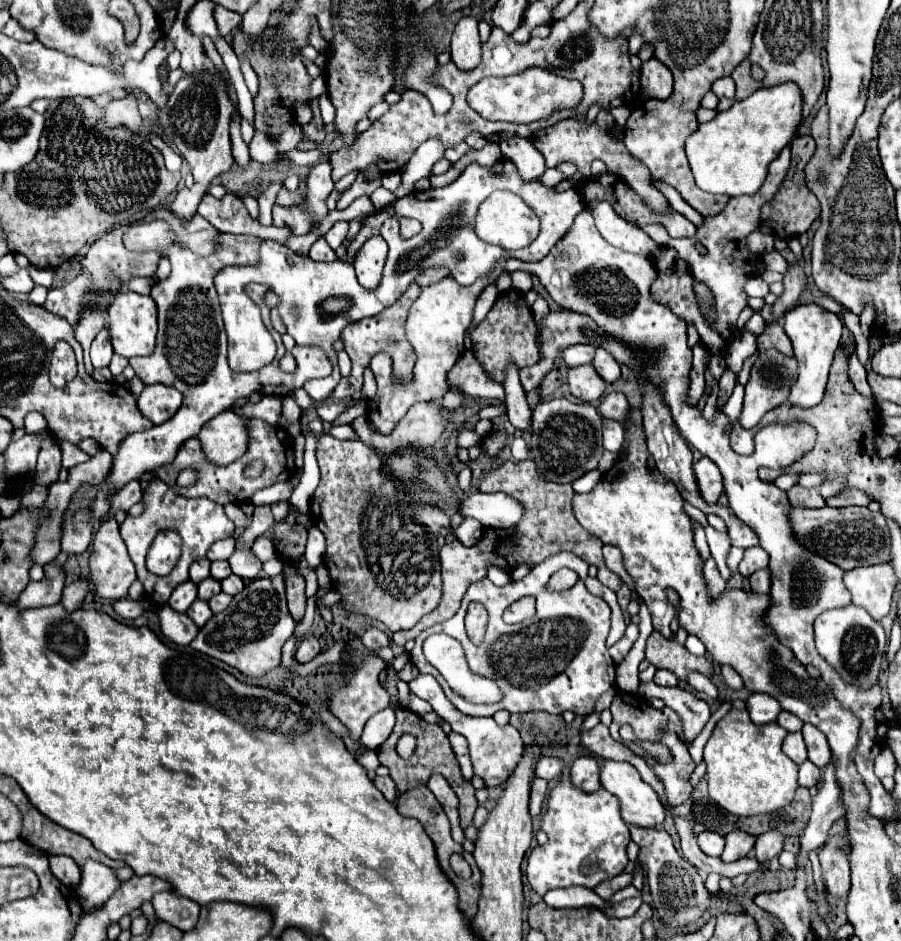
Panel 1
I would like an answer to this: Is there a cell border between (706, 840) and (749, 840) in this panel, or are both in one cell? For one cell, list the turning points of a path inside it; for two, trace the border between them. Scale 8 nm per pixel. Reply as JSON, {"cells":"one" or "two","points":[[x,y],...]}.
{"cells":"two","points":[[721,857],[722,853],[724,852],[724,847],[726,844],[725,836]]}

